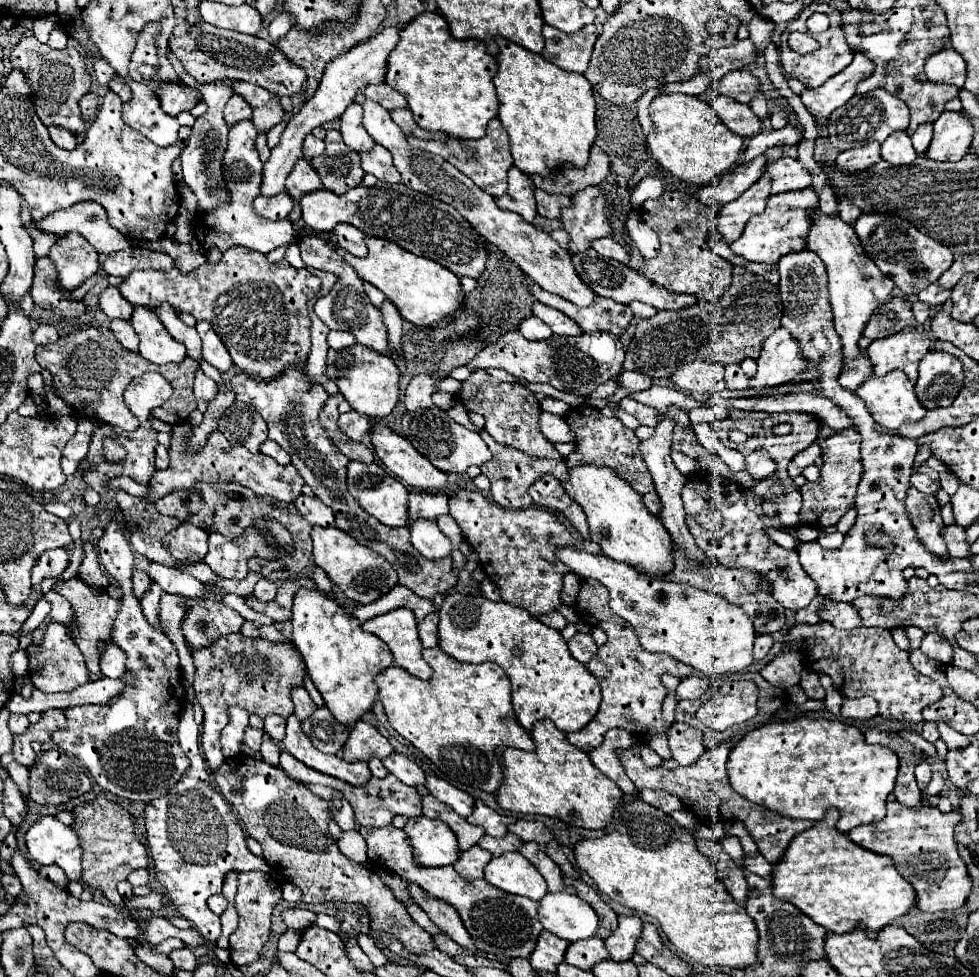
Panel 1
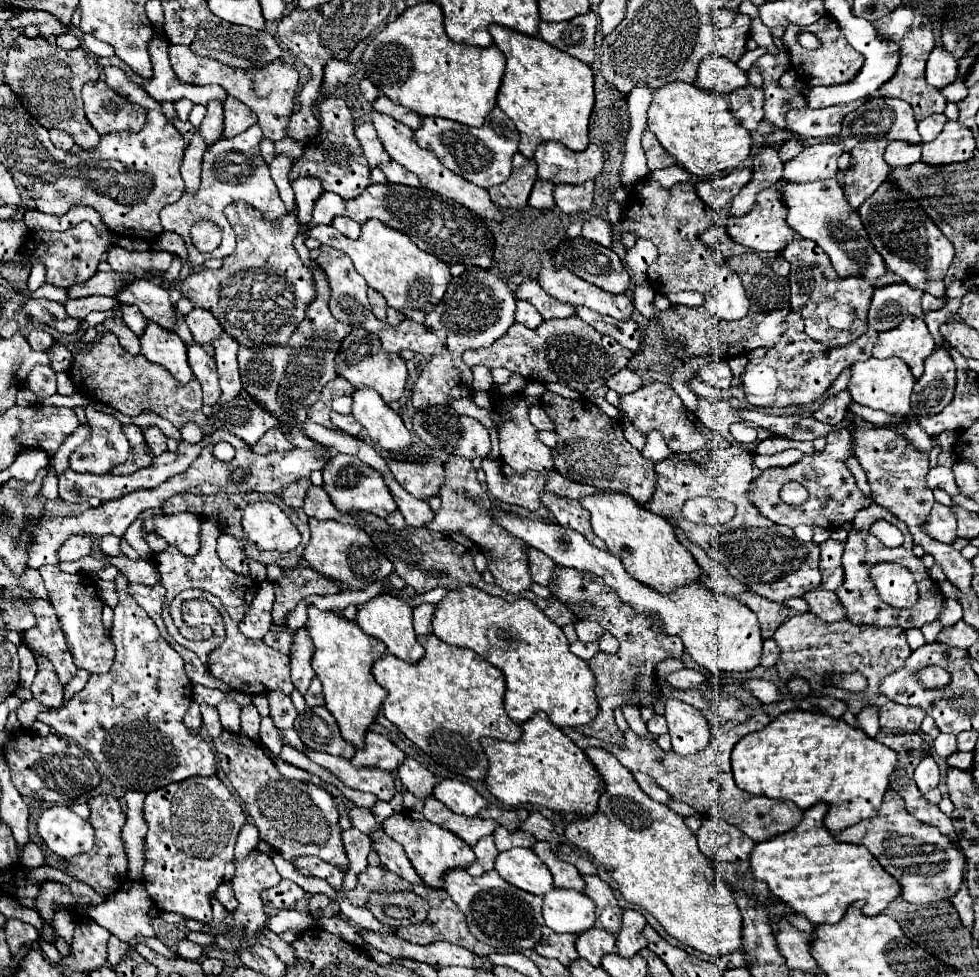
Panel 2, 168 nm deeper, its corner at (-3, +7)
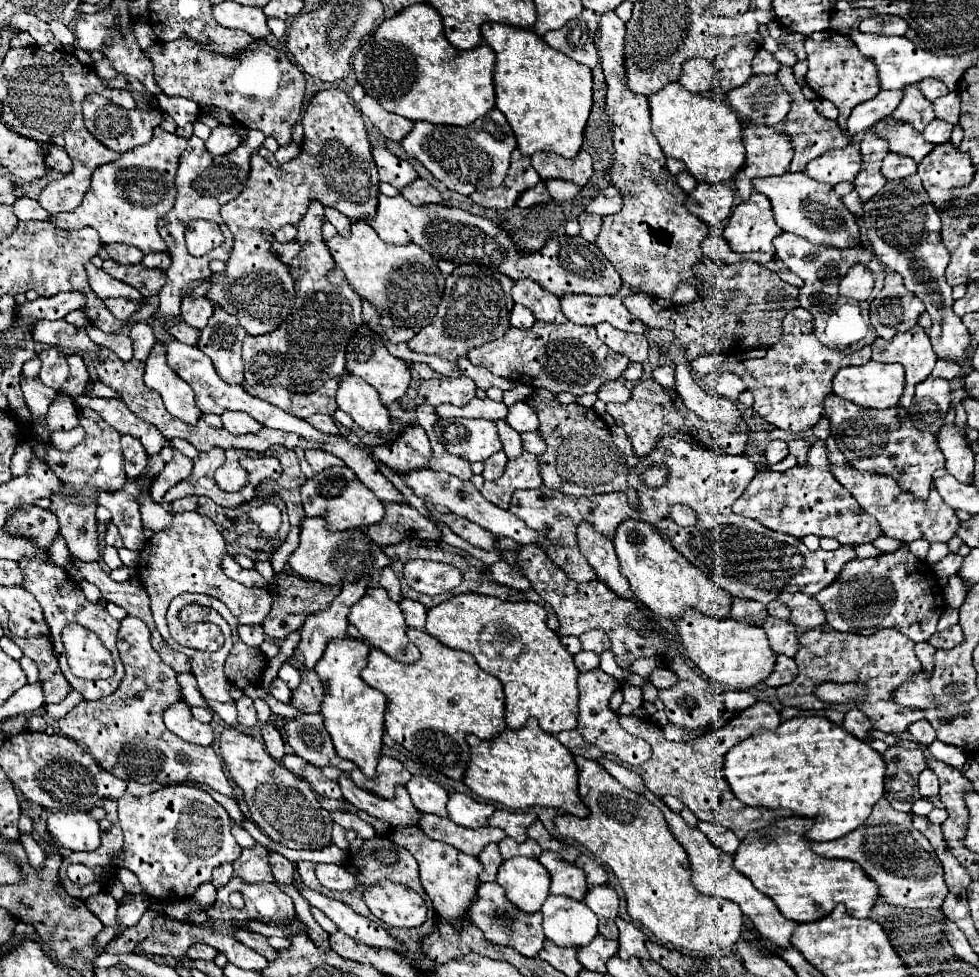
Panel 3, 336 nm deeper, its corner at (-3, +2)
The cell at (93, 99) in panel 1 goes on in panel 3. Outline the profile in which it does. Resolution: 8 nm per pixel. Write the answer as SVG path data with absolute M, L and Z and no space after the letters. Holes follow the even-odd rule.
M121 74L109 80L108 87L128 90L136 99L136 109L128 111L128 109L122 109L122 107L114 105L112 101L108 101L102 95L88 95L84 99L84 125L86 125L86 129L102 145L106 145L108 149L114 149L118 153L126 153L126 151L132 151L138 145L146 145L152 139L154 127L158 127L160 121L162 121L162 111L156 103L156 97L146 87L142 87L142 83L136 78Z

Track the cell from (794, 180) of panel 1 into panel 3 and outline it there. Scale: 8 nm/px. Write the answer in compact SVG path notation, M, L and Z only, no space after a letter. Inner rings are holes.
M848 145L844 149L832 149L822 157L814 159L812 163L808 163L804 173L828 185L836 185L840 181L852 183L856 173L860 171L860 163L862 163L860 149L854 145Z

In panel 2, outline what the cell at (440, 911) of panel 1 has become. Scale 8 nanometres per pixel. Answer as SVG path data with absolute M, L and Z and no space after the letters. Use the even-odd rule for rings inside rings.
M380 830L380 834L372 834L372 850L378 852L382 864L388 870L392 870L394 874L408 880L410 884L424 884L426 886L426 882L414 870L412 862L406 858L404 848L398 842L394 842L392 838L388 838L382 830Z

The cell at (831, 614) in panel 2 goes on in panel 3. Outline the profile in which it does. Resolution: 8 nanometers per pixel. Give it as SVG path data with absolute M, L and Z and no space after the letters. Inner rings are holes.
M780 595L780 603L790 607L790 623L800 629L814 629L824 623L824 613L820 611L820 605L808 597L808 595Z

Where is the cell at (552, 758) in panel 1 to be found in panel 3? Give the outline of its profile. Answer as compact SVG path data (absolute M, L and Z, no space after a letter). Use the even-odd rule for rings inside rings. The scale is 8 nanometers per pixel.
M528 719L528 723L518 729L504 729L500 735L494 739L482 741L476 735L466 735L466 743L470 745L470 759L464 771L464 783L482 799L502 803L510 809L520 809L520 807L554 807L554 809L564 809L566 813L572 813L576 817L586 817L588 809L582 805L576 789L578 789L578 769L574 763L572 753L568 753L566 747L560 747L560 741L540 729L536 719Z

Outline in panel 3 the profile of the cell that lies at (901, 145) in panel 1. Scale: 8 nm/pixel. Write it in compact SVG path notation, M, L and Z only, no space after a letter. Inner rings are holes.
M890 153L884 161L882 161L882 175L886 179L904 179L916 173L916 163L914 159L908 159L904 155L898 153Z

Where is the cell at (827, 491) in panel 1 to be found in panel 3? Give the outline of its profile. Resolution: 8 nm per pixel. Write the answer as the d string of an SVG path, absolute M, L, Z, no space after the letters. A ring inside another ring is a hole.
M816 441L808 451L808 465L792 467L784 473L764 471L756 473L746 493L732 505L732 511L750 519L756 519L764 527L802 539L804 535L832 537L840 543L864 545L882 535L880 525L868 515L852 495L840 487L832 473L828 473L828 455L824 441Z

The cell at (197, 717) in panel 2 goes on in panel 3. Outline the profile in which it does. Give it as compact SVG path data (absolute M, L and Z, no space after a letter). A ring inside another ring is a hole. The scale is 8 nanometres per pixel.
M178 701L164 711L164 723L172 733L182 737L184 741L202 746L212 745L214 741L214 729L196 721L190 713L190 707L184 701Z

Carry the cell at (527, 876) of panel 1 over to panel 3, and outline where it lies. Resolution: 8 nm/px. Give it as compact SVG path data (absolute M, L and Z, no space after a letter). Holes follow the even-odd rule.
M514 857L500 865L496 883L506 891L510 903L524 913L538 913L548 897L550 875L538 859Z

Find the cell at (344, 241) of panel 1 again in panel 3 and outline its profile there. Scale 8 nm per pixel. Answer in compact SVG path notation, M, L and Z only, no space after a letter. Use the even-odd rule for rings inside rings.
M326 207L326 219L336 227L336 231L338 231L340 235L344 235L344 237L350 235L350 225L352 225L352 221L350 221L346 215L342 215L340 211L336 211L336 209L332 209L332 207Z

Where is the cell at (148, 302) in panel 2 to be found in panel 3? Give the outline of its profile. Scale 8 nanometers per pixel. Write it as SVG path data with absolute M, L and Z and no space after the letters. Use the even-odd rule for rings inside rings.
M86 263L86 275L88 275L88 283L90 283L92 291L96 295L100 295L100 299L124 297L124 299L132 299L132 301L142 301L142 295L134 287L128 287L126 283L116 281L114 277L110 277L102 269L94 267L92 263Z

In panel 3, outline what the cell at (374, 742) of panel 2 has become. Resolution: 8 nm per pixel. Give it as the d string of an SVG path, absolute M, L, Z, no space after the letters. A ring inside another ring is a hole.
M386 755L380 757L376 771L378 771L376 779L366 779L360 769L354 769L350 773L350 779L354 781L356 787L360 787L364 791L370 791L370 793L374 793L378 797L384 797L384 799L392 799L394 789L398 785L406 785L412 777L400 761L396 761L392 757L386 757Z

